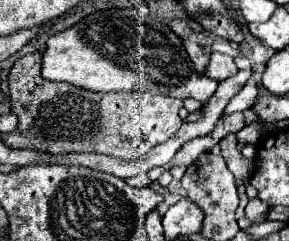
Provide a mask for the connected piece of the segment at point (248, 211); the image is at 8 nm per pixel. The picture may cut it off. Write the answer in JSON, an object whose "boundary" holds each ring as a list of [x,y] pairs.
{"boundary":[[[259,199],[249,201],[245,207],[245,217],[253,223],[261,223],[263,219],[267,219],[267,213],[269,213],[269,207],[263,205],[263,201],[259,201]]]}

